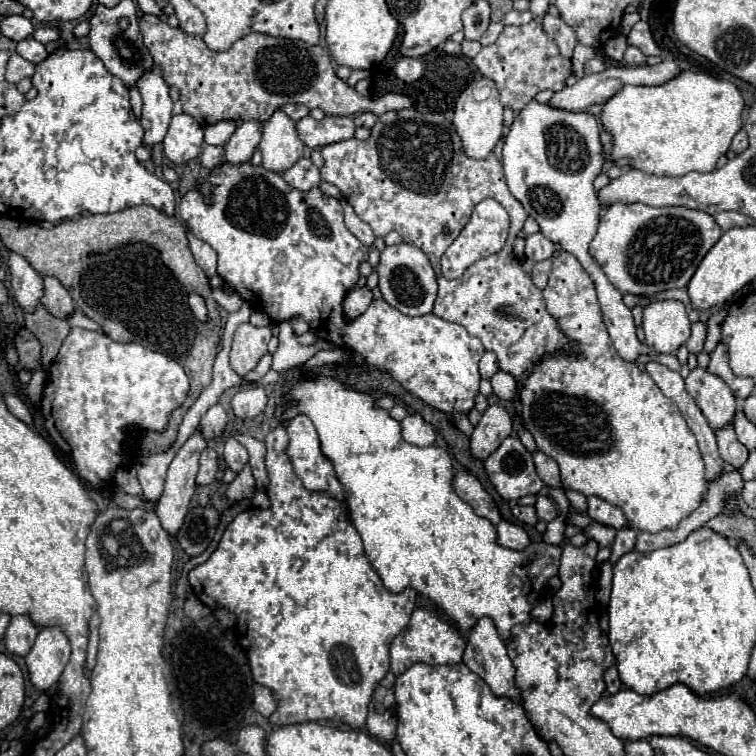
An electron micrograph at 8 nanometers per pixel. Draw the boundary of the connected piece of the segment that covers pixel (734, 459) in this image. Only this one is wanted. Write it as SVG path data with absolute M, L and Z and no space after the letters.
M732 424L718 430L716 438L718 438L718 450L720 450L722 460L736 466L736 468L742 468L746 464L746 460L748 460L748 450L746 450L744 444L738 442Z

